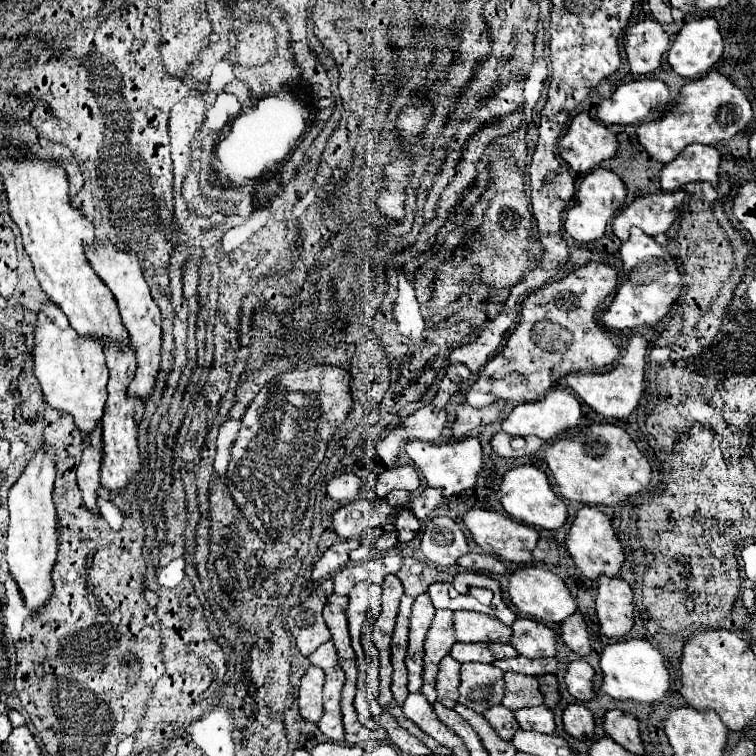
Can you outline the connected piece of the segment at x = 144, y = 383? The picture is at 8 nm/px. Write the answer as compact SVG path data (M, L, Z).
M95 239L91 245L85 247L85 255L87 255L91 267L95 269L95 273L103 279L103 283L107 283L113 297L117 299L117 305L119 305L119 311L123 317L123 325L129 331L129 337L131 337L135 353L137 353L137 371L135 371L133 381L129 383L127 393L131 393L131 397L141 397L143 401L147 401L153 391L153 385L155 385L155 375L159 371L161 313L159 313L159 307L155 305L155 301L151 299L151 293L147 289L137 255L135 255L135 251L115 249L109 239Z

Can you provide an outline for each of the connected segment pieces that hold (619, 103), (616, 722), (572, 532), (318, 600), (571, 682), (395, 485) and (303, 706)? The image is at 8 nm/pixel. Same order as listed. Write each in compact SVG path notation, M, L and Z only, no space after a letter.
M657 79L629 81L597 105L597 119L603 125L633 125L649 117L651 111L663 111L669 103L669 89Z
M619 709L607 711L603 715L603 729L605 733L619 745L623 745L627 751L635 755L643 755L643 745L639 737L639 723L633 715L623 713Z
M581 507L565 535L565 545L569 555L575 561L575 567L587 577L597 579L599 575L615 577L619 575L619 567L625 561L623 547L619 545L619 539L611 527L611 521L607 515L603 515L597 507Z
M325 579L325 581L321 581L317 591L313 591L303 603L295 605L289 611L287 625L289 625L291 635L295 637L295 643L297 643L297 649L301 651L301 655L311 655L315 647L319 647L321 643L331 639L329 629L321 615L325 599L331 593L333 593L333 583L331 583L331 579Z
M571 661L565 671L565 685L571 697L579 701L589 701L593 697L593 677L595 671L587 661Z
M405 465L405 467L393 467L393 469L387 469L383 471L379 477L377 477L377 483L373 485L373 493L377 497L385 497L389 491L393 489L403 489L403 491L415 491L419 489L421 481L419 481L419 475L415 471L415 467L411 465Z
M309 667L307 673L301 677L299 685L299 713L305 721L317 723L323 715L323 703L321 703L321 689L323 689L325 673L319 667Z

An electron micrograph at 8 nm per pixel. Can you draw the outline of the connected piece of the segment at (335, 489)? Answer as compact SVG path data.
M353 473L337 475L327 483L327 495L339 503L355 501L355 497L361 497L361 479Z

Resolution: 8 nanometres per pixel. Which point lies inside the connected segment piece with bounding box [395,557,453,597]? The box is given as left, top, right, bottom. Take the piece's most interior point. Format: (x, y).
(416, 576)

